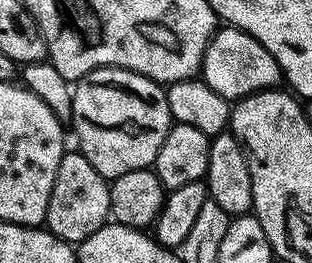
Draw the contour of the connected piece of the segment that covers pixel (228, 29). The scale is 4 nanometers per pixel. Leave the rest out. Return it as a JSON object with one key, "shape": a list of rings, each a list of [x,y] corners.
{"shape":[[[224,25],[216,29],[207,45],[201,67],[201,80],[222,98],[238,100],[262,90],[276,89],[280,85],[281,75],[277,60],[273,60],[271,53],[260,42],[253,40],[253,36],[236,26]]]}

